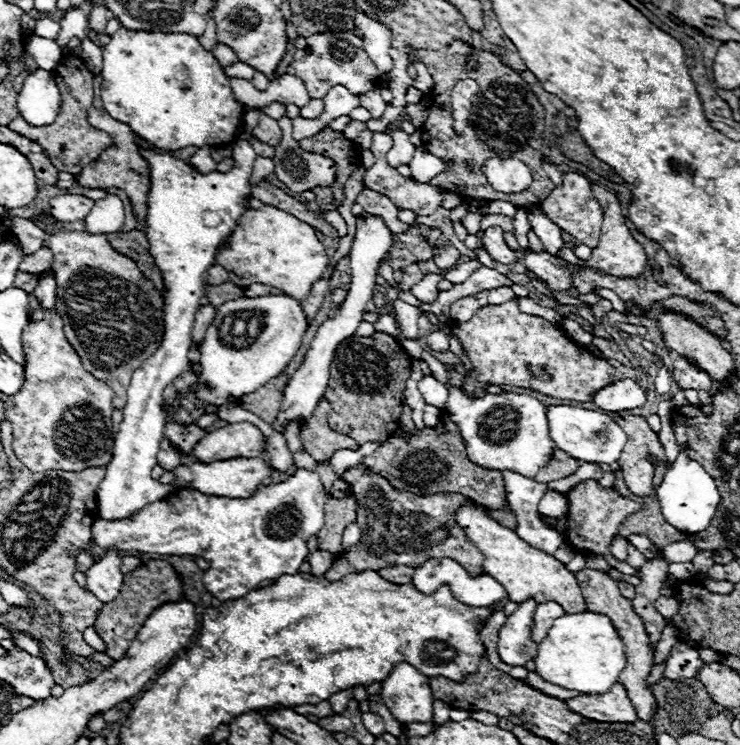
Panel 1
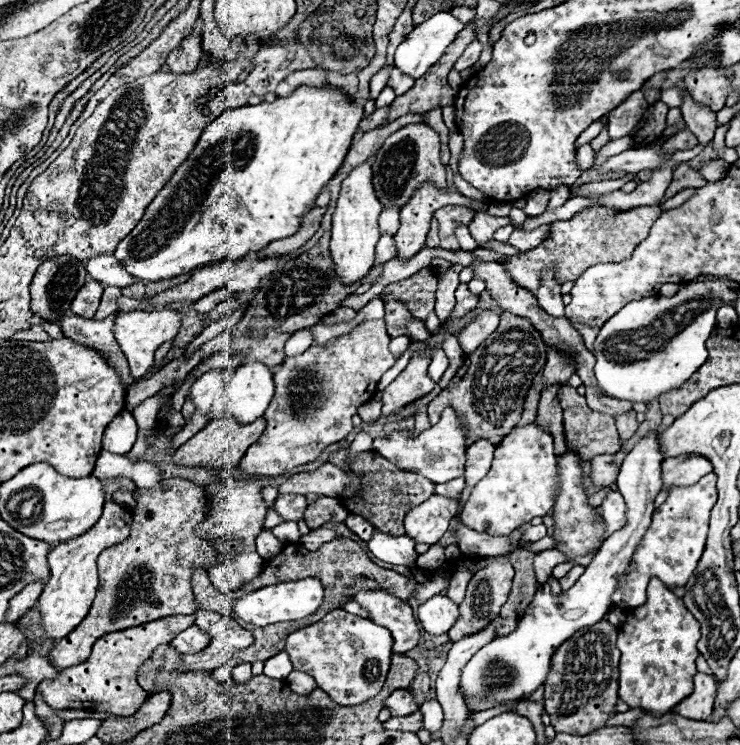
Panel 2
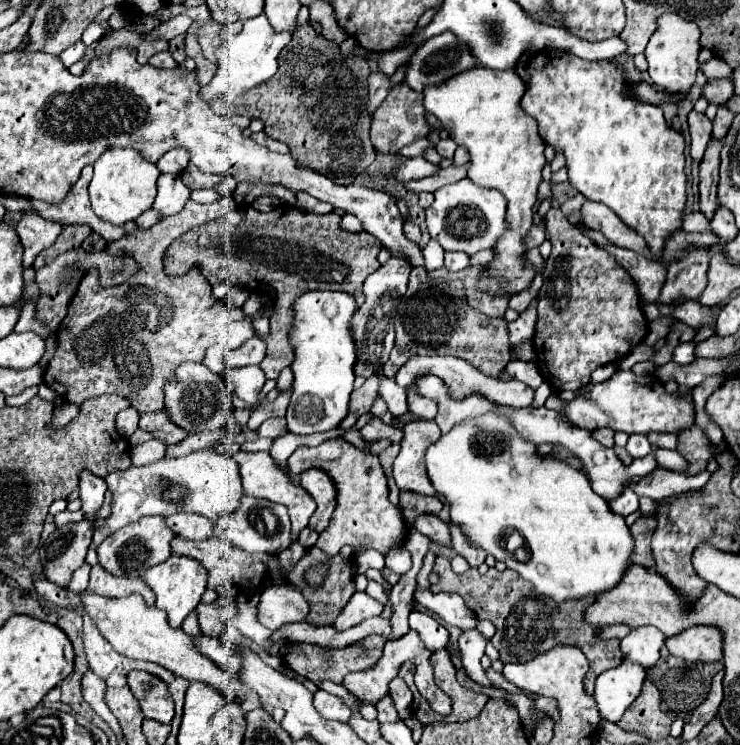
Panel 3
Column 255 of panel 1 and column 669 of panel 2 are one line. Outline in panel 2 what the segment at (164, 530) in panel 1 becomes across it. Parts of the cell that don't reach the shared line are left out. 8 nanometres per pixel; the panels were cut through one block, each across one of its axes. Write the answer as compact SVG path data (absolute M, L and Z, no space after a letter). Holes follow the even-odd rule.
M706 474L698 484L686 488L672 488L666 502L654 512L652 524L642 540L642 546L636 550L630 572L622 576L618 590L612 596L614 608L638 608L646 602L646 588L650 578L662 580L666 586L686 586L694 568L704 552L710 510L716 504L716 474ZM680 504L682 508L672 508Z

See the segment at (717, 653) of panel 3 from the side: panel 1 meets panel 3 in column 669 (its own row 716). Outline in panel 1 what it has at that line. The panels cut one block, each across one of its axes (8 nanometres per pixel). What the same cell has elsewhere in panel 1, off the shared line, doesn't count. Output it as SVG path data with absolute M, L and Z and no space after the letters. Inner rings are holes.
M584 568L584 572L578 572L576 574L576 580L582 588L582 594L586 596L586 604L592 612L596 614L604 614L612 620L618 636L622 638L622 644L624 644L624 650L626 650L626 668L622 670L622 676L620 676L620 682L622 686L626 688L628 692L628 698L630 702L634 704L636 708L636 714L640 720L650 720L650 712L652 712L652 704L656 702L650 688L646 688L646 676L650 674L652 670L652 648L650 648L650 640L648 640L648 634L644 630L644 624L642 620L638 618L638 614L634 612L632 604L620 596L620 590L618 590L618 584L608 578L604 572L598 572L598 570L588 570Z

